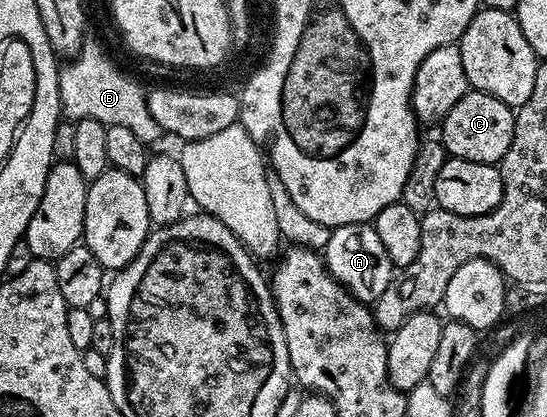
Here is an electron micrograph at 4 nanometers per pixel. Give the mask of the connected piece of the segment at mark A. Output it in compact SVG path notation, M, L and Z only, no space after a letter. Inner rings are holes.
M355 223L331 228L329 243L322 250L328 272L349 291L359 303L375 304L388 287L393 286L394 266L382 246L372 223Z

